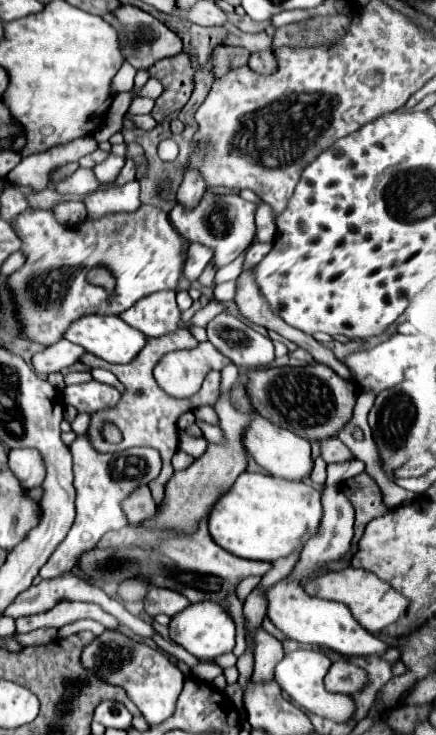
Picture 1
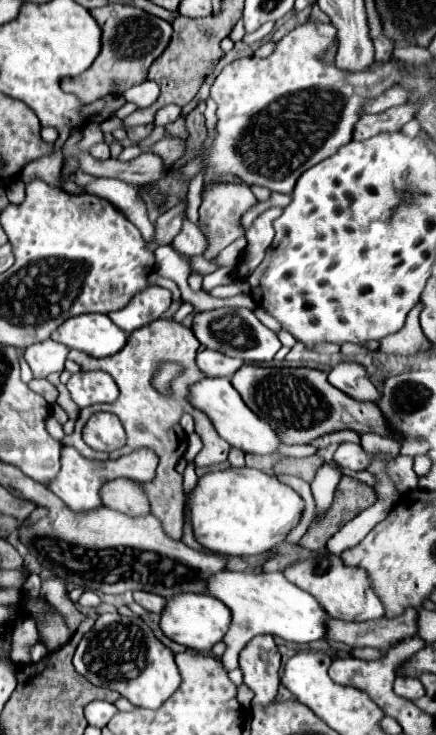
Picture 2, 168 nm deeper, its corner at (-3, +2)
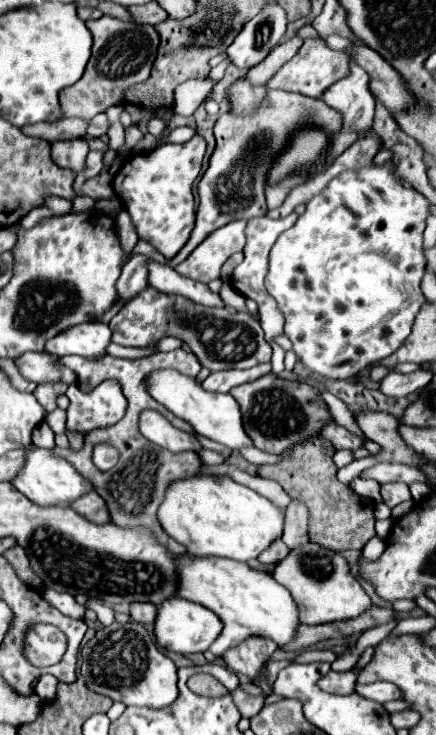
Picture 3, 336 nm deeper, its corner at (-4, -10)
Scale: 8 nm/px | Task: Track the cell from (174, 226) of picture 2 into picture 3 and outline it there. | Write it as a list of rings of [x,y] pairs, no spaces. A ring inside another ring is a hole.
[[[133,254],[129,262],[123,266],[123,272],[117,280],[117,292],[119,298],[131,300],[135,294],[139,294],[143,288],[147,288],[147,266],[153,260],[145,254]]]

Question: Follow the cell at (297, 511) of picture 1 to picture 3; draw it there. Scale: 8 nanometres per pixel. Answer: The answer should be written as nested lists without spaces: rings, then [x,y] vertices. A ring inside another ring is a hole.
[[[193,476],[187,480],[173,482],[167,490],[163,504],[159,506],[157,516],[161,526],[169,532],[169,536],[175,538],[179,544],[187,546],[187,552],[191,556],[221,556],[239,562],[249,562],[257,558],[263,550],[267,550],[277,538],[281,538],[285,524],[285,508],[275,506],[271,500],[263,498],[261,494],[243,484],[233,482],[227,476]]]

